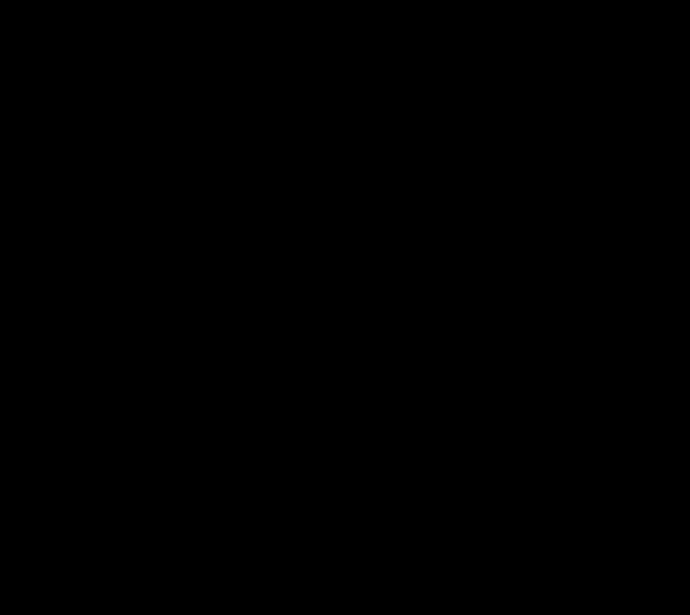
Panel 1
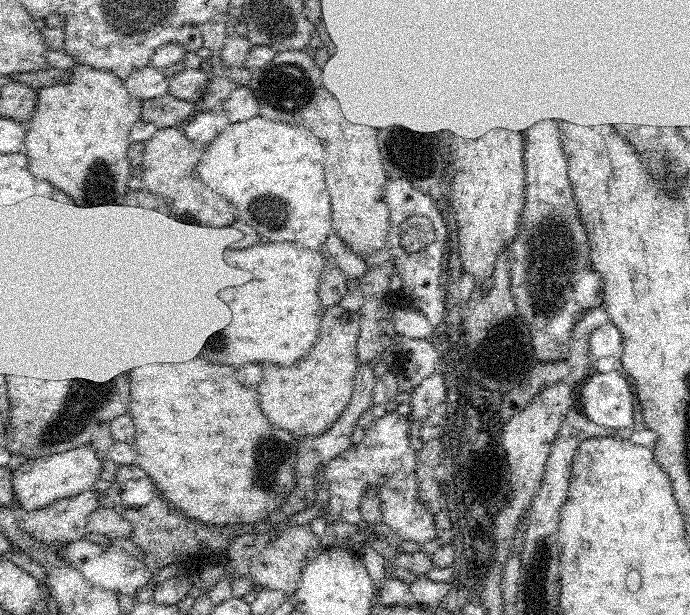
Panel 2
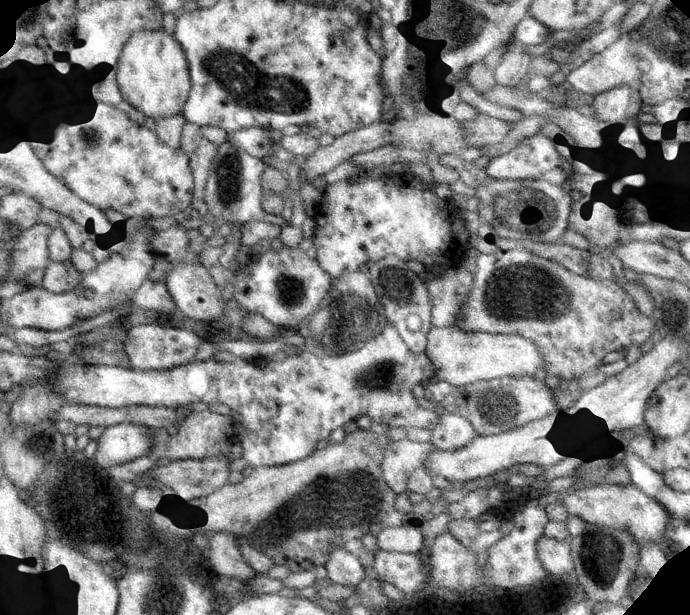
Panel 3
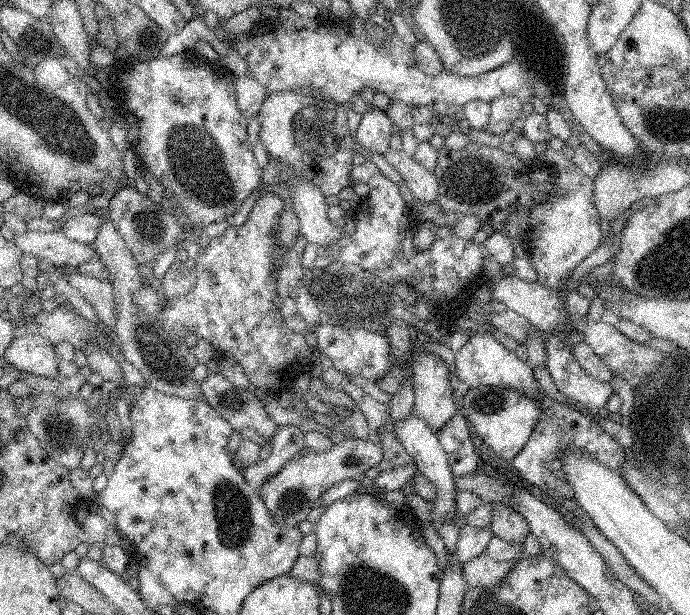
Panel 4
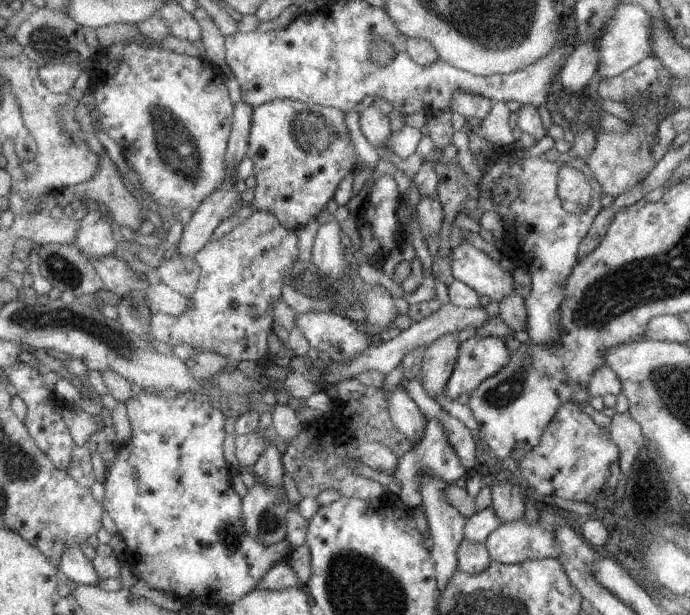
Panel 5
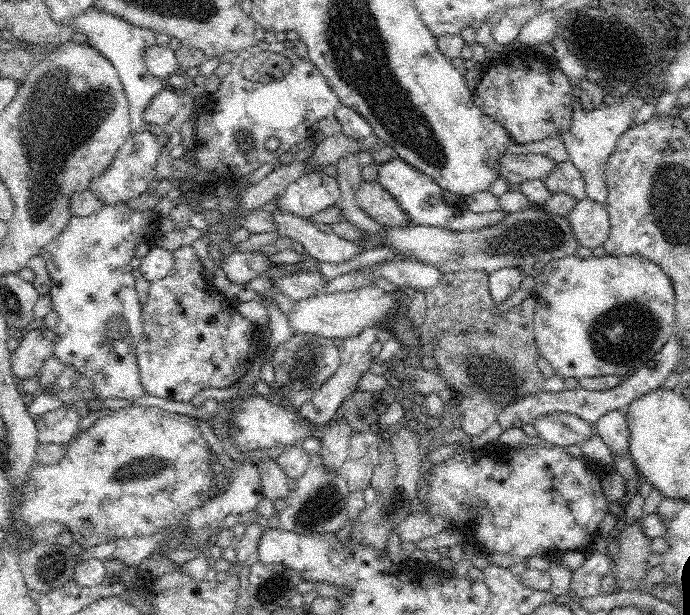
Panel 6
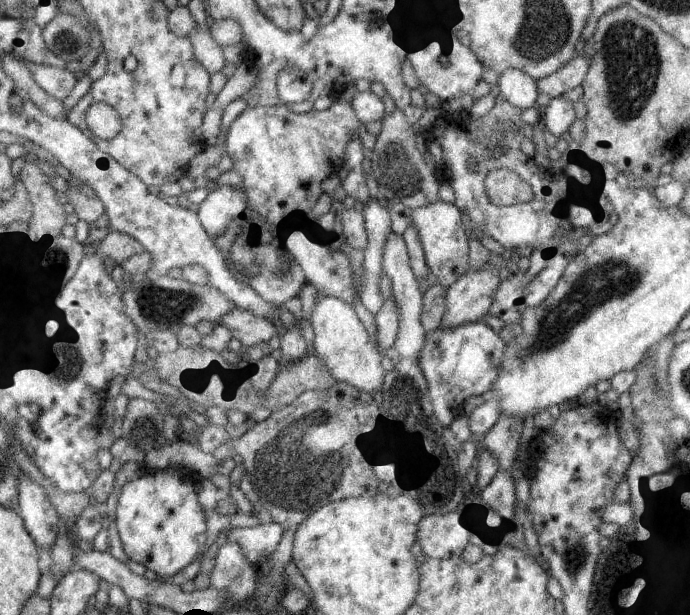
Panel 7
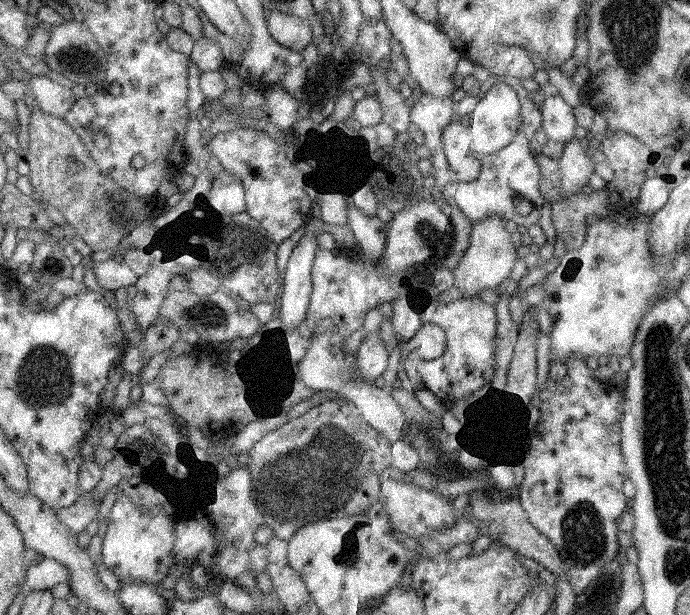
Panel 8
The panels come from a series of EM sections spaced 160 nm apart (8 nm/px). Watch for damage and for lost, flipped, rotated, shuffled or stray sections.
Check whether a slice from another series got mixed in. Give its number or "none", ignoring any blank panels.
2

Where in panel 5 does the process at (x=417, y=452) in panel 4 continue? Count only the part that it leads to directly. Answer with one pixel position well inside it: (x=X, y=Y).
(x=406, y=415)

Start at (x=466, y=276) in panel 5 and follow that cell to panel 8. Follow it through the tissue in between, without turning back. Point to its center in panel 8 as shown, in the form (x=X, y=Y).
(x=421, y=255)

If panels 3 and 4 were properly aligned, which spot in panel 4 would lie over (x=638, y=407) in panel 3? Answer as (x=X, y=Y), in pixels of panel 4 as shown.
(x=226, y=22)

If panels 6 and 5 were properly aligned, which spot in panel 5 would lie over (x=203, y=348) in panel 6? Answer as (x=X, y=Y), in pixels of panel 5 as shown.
(x=290, y=170)

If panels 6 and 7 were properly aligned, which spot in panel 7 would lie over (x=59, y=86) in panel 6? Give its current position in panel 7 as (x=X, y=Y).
(x=536, y=0)

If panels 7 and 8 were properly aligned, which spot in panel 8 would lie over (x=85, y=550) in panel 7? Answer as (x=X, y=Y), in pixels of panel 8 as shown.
(x=82, y=563)

